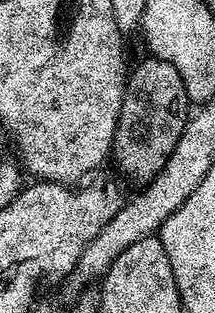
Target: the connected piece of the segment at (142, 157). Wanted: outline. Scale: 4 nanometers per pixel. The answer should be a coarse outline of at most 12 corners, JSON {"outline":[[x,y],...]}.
{"outline":[[147,56],[130,71],[116,168],[153,181],[188,117],[181,72]]}

